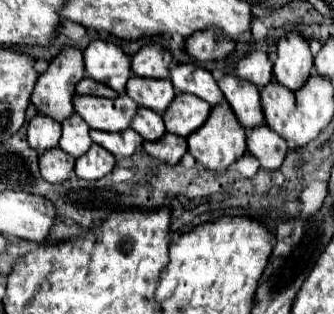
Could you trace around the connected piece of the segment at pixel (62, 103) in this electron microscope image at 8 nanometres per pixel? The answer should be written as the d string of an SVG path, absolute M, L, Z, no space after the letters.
M61 47L59 55L49 63L47 71L37 79L31 103L39 113L63 121L73 113L71 99L75 85L85 77L83 53L77 47Z

